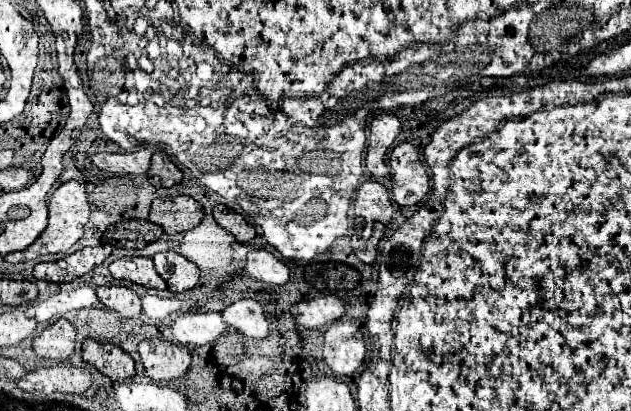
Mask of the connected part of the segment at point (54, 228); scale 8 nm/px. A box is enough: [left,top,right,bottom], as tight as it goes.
[21,180,89,258]

